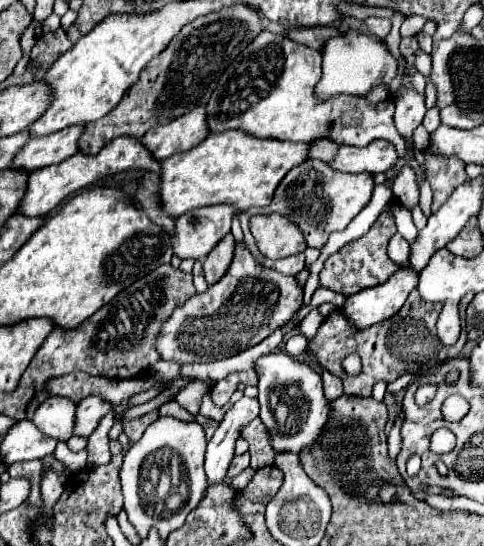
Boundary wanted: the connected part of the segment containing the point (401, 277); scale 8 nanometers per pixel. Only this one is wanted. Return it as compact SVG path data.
M404 266L398 272L394 272L388 278L388 282L360 290L358 294L346 298L340 310L356 330L366 330L382 320L392 318L402 308L402 304L406 302L408 294L416 288L416 284L418 274L406 270Z

